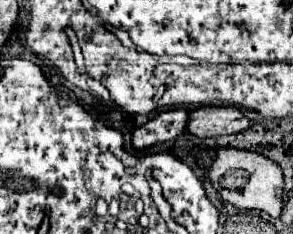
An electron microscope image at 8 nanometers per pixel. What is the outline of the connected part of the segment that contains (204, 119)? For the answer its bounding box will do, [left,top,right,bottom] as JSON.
[186,107,250,139]

